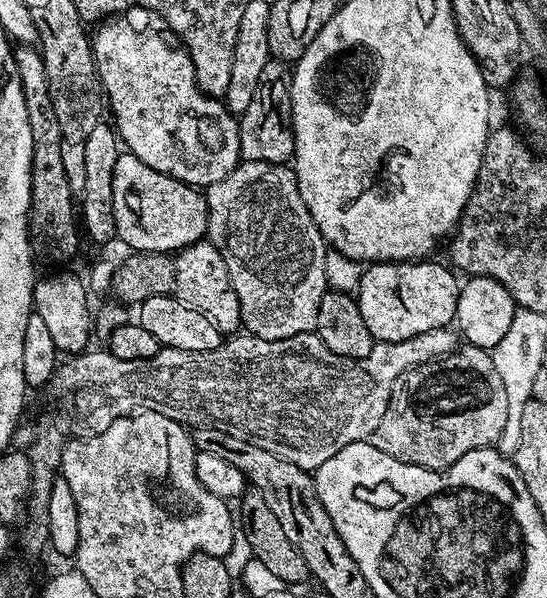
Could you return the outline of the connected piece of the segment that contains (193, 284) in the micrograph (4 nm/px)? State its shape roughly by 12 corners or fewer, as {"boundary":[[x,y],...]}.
{"boundary":[[208,239],[173,257],[176,296],[223,335],[242,328],[223,255]]}

